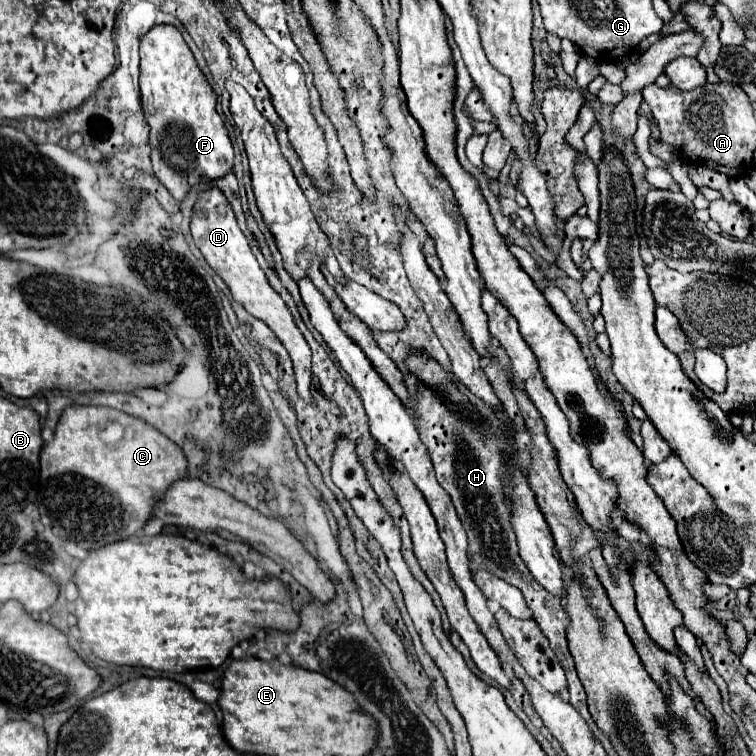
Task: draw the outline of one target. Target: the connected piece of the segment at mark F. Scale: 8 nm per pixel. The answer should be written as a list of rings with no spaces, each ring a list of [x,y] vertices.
[[[155,24],[139,40],[139,58],[139,86],[143,112],[151,130],[153,172],[175,200],[183,200],[191,186],[221,178],[233,168],[233,146],[215,110],[217,96],[175,26]]]

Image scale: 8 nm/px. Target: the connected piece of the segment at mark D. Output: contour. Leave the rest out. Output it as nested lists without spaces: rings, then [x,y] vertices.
[[[217,186],[199,192],[197,202],[193,206],[193,216],[191,216],[191,236],[193,236],[195,246],[205,256],[207,264],[229,286],[229,290],[233,294],[233,300],[239,302],[251,316],[263,320],[277,334],[277,338],[283,342],[283,346],[287,348],[287,352],[293,360],[293,370],[295,370],[295,376],[297,376],[299,396],[303,400],[311,402],[313,396],[309,392],[309,384],[311,384],[311,350],[309,350],[309,344],[305,342],[299,328],[295,326],[293,316],[291,316],[289,308],[285,306],[285,302],[281,300],[281,296],[267,282],[265,272],[259,268],[251,248],[249,248],[247,238],[243,236],[243,232],[237,226],[231,204],[227,202],[227,198],[223,196],[223,192]]]

